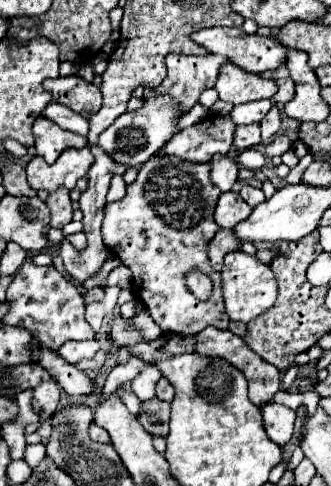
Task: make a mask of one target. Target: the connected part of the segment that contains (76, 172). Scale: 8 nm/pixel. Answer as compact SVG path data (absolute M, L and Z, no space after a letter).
M70 147L52 165L48 165L40 155L36 155L26 165L26 175L32 189L44 189L52 193L58 187L74 189L76 181L88 173L88 167L92 163L94 157L86 147L84 149Z

